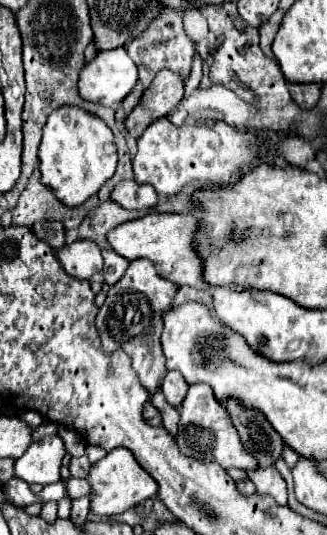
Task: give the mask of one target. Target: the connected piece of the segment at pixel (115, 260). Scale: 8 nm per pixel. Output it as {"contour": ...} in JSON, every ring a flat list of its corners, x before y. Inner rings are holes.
{"contour":[[102,251,102,257,104,257,104,281,108,285,114,285,128,269,128,259,126,257,120,257,116,251]]}

